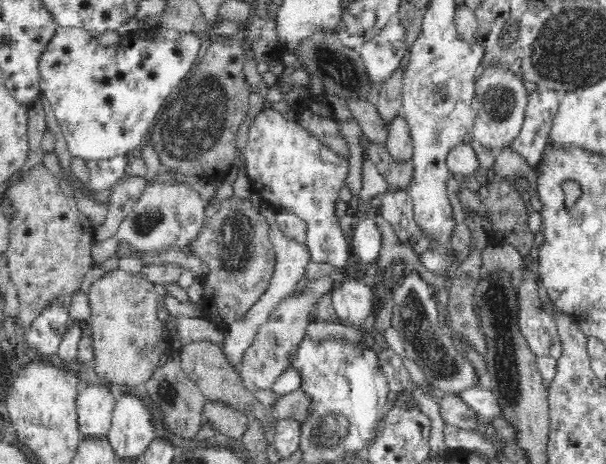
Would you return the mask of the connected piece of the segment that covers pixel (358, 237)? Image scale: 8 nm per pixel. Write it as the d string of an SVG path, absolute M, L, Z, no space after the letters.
M358 220L353 230L348 234L349 244L355 254L362 260L363 265L371 265L378 260L378 253L381 252L381 232L377 230L371 220Z

